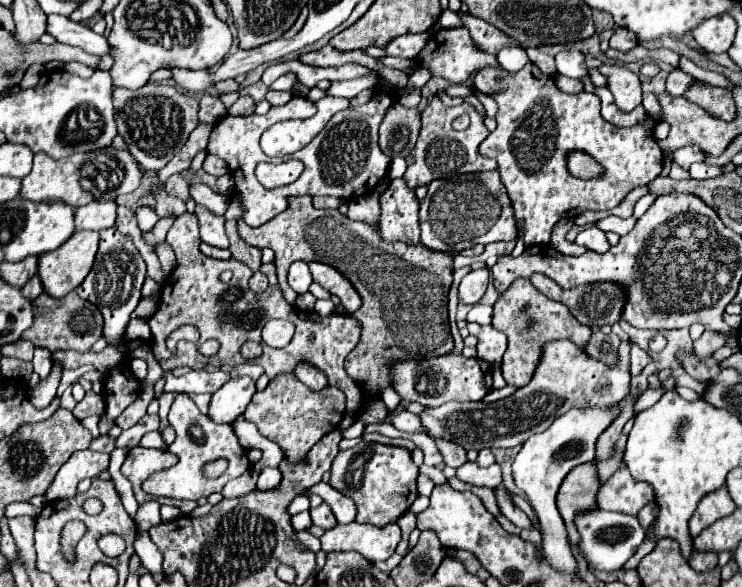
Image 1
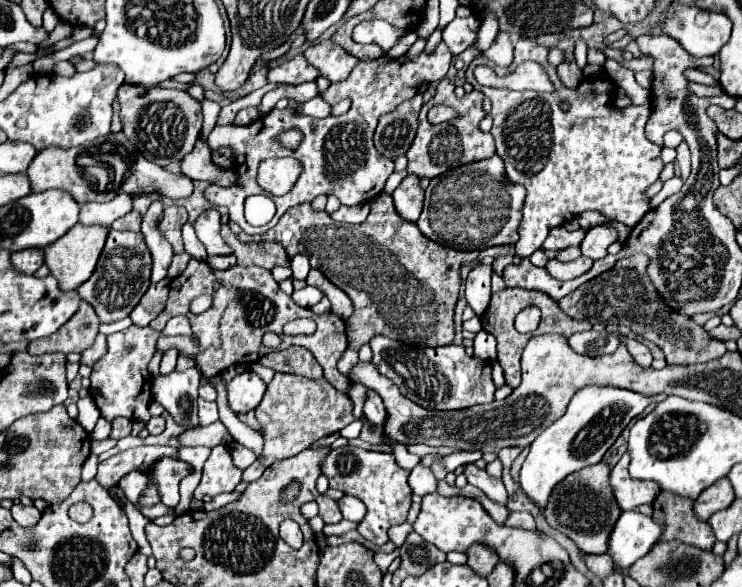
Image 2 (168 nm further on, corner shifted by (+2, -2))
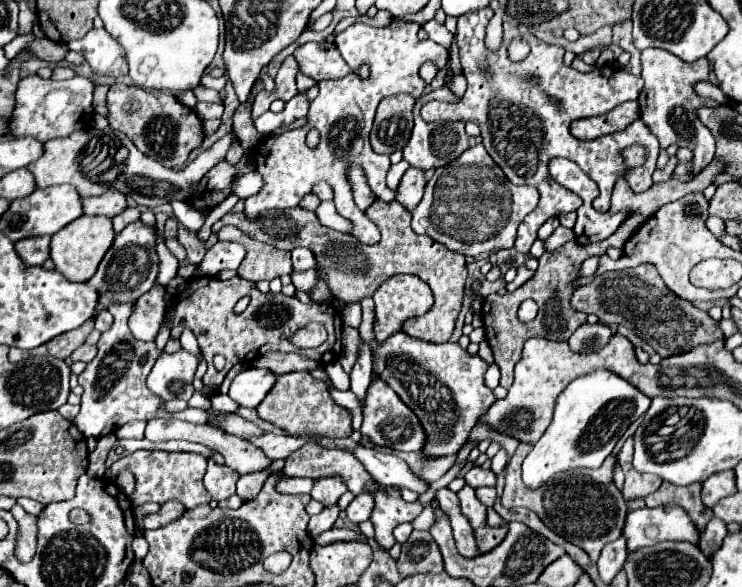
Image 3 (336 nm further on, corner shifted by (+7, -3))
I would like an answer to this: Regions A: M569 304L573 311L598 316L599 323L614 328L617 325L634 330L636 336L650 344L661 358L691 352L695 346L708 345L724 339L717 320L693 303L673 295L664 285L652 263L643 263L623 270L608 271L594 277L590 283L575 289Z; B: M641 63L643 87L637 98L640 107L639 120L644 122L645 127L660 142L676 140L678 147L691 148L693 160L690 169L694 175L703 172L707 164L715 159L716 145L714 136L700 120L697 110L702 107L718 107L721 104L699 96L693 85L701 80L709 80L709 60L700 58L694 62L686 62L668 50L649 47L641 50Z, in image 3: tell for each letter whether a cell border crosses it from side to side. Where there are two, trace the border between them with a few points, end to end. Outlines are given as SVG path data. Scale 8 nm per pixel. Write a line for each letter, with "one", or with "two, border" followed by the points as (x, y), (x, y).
A: one
B: one

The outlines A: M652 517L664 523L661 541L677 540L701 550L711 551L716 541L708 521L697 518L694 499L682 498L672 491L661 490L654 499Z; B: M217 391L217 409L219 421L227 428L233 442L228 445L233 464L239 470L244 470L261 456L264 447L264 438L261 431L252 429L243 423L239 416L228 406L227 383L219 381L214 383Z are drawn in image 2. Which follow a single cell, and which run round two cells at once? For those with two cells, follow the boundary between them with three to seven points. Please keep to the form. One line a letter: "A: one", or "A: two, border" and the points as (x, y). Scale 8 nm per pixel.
A: one
B: two, border (233, 440), (250, 448), (258, 457)

